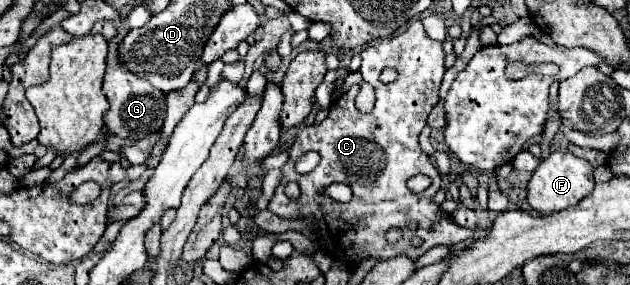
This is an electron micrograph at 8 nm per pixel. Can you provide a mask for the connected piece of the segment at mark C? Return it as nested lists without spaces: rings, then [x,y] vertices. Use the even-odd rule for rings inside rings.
[[[414,20],[406,32],[364,48],[360,56],[362,80],[368,82],[376,92],[374,110],[370,114],[362,114],[354,106],[354,98],[360,90],[360,84],[354,84],[348,92],[340,94],[332,102],[326,120],[322,120],[318,126],[302,128],[296,134],[292,148],[288,150],[290,160],[282,166],[282,180],[268,204],[268,210],[282,218],[304,216],[316,220],[322,238],[320,242],[324,244],[326,252],[334,260],[340,260],[348,266],[358,266],[360,260],[368,256],[386,260],[400,252],[416,260],[436,244],[456,246],[462,240],[472,238],[472,230],[456,226],[452,218],[446,222],[442,210],[432,204],[432,196],[440,188],[440,172],[432,166],[430,158],[420,150],[418,144],[418,136],[426,126],[426,118],[440,100],[438,90],[446,72],[442,42],[432,40],[426,34],[422,22]],[[384,68],[396,68],[398,80],[384,84],[380,80]],[[308,150],[316,150],[322,160],[312,172],[296,174],[294,164]],[[416,174],[426,174],[432,180],[430,188],[422,194],[412,194],[406,188],[406,180]],[[288,182],[296,182],[300,186],[298,200],[292,200],[284,194]],[[334,182],[342,182],[352,188],[354,198],[348,204],[336,202],[324,194],[324,188]],[[408,220],[416,220],[418,228],[408,230]],[[390,228],[400,228],[404,232],[404,236],[394,244],[386,240],[386,232]],[[414,238],[422,238],[422,246],[414,246]]]

